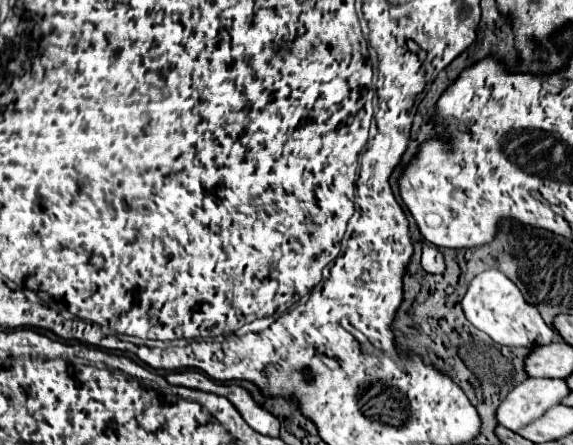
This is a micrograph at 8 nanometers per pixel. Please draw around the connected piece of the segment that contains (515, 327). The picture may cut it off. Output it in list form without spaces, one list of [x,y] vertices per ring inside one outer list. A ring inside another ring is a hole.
[[[488,269],[472,279],[472,283],[468,285],[468,293],[462,299],[462,309],[466,313],[466,319],[474,327],[490,335],[498,345],[534,349],[540,345],[548,345],[554,339],[554,331],[544,323],[536,305],[524,301],[522,291],[498,269]]]

